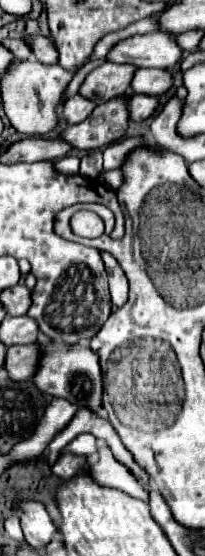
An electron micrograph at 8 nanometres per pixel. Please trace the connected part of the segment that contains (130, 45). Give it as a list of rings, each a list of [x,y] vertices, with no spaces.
[[[166,30],[132,36],[114,46],[108,52],[110,62],[128,62],[140,68],[170,68],[180,62],[182,48],[178,46],[176,38]]]

